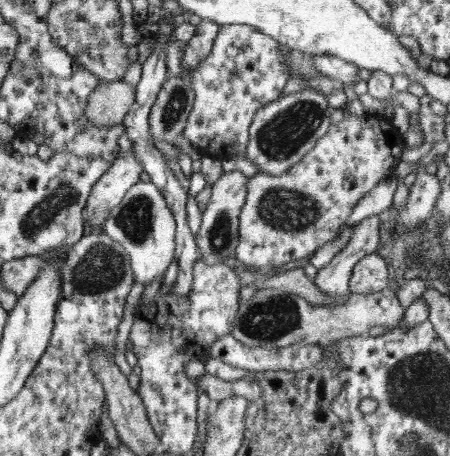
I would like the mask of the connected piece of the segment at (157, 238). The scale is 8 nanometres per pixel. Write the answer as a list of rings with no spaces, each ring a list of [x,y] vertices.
[[[147,177],[140,178],[138,182],[134,183],[128,189],[128,192],[124,194],[124,198],[122,198],[122,202],[116,204],[116,206],[110,210],[99,231],[111,235],[112,239],[115,239],[116,242],[120,242],[120,246],[126,248],[131,267],[136,274],[136,282],[140,282],[140,284],[144,284],[144,286],[152,284],[154,278],[162,276],[175,258],[174,215],[158,186]]]

